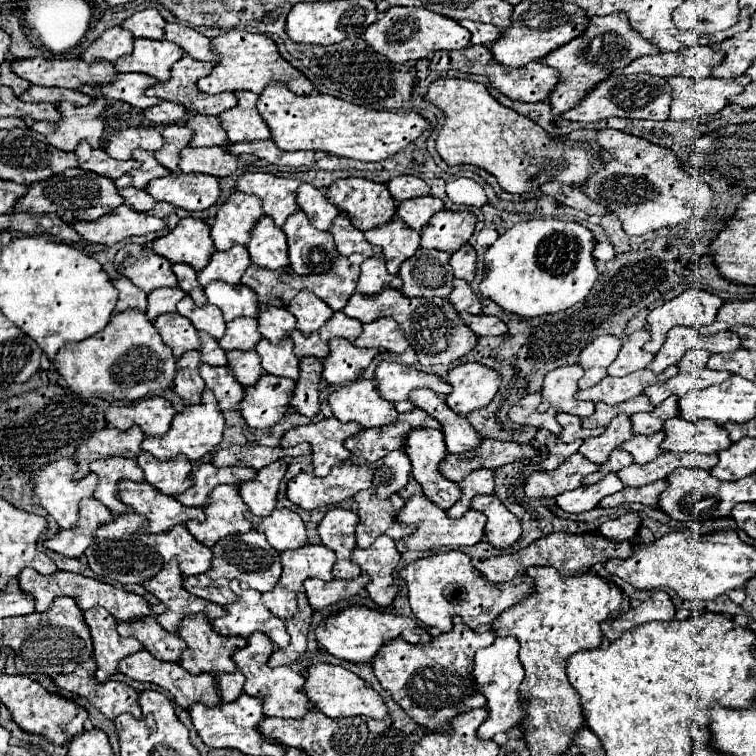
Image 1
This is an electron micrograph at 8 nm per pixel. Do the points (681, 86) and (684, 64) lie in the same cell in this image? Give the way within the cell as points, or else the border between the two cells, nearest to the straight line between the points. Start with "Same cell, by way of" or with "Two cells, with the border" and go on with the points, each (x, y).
Two cells, with the border (666, 78), (670, 76), (685, 76), (690, 77), (691, 79), (701, 80), (706, 79), (710, 76)

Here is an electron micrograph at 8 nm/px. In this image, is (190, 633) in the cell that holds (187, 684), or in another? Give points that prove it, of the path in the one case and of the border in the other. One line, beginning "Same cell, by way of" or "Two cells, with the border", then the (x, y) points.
Two cells, with the border (179, 662), (181, 667), (190, 674), (202, 675), (206, 673), (216, 676)

